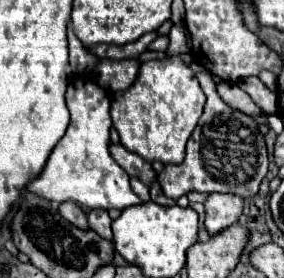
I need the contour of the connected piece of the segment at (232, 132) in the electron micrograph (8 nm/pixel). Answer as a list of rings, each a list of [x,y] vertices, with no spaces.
[[[208,71],[196,73],[202,91],[206,93],[206,107],[186,145],[186,157],[178,165],[166,165],[158,175],[160,187],[166,197],[178,199],[190,191],[204,193],[234,193],[242,199],[254,197],[268,171],[268,155],[262,133],[254,117],[228,107],[216,93],[216,85]]]

